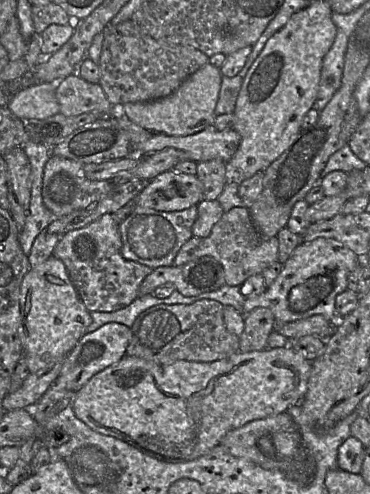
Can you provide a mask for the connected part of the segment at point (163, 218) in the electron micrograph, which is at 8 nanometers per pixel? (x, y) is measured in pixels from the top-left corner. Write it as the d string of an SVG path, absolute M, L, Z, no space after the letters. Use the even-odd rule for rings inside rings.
M133 202L113 213L122 240L121 255L152 269L172 266L181 247L193 236L192 227L197 218L197 206L181 211L163 212L136 206Z

